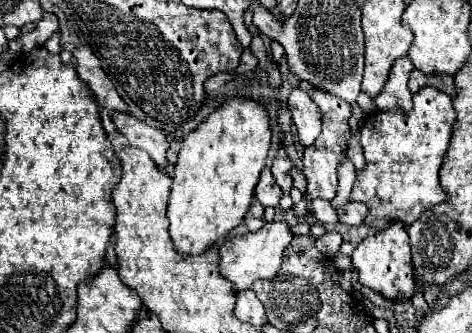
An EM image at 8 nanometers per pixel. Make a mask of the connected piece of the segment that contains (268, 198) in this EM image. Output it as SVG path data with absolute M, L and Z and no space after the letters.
M265 168L265 170L261 172L261 180L259 180L257 188L255 188L255 198L257 198L263 206L273 206L273 208L275 208L275 206L279 204L281 196L283 196L283 190L281 190L279 184L275 182L271 170Z

